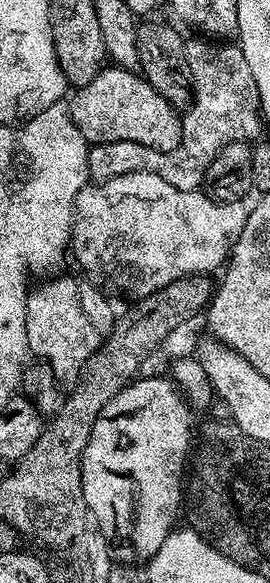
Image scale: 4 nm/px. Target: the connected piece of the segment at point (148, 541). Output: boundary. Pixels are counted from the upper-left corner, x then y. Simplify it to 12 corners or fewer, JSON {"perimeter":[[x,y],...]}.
{"perimeter":[[171,379],[97,416],[82,494],[113,561],[177,527],[194,444]]}

